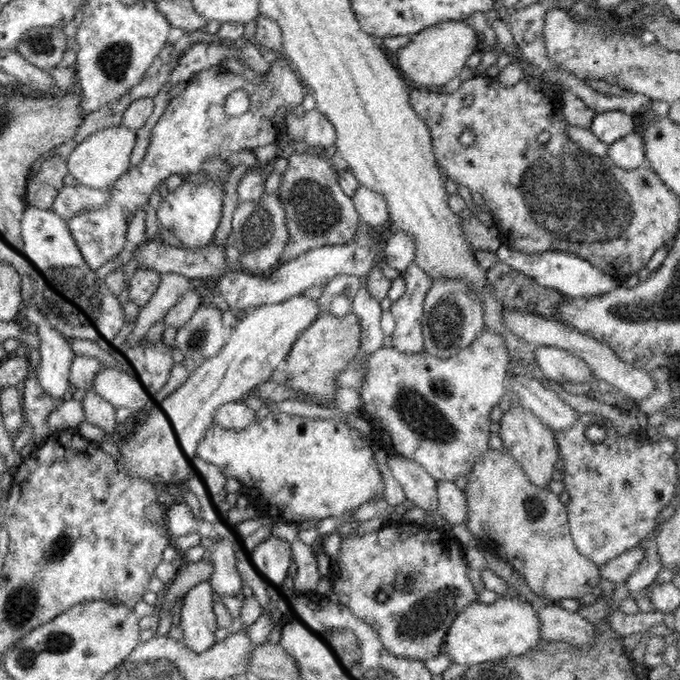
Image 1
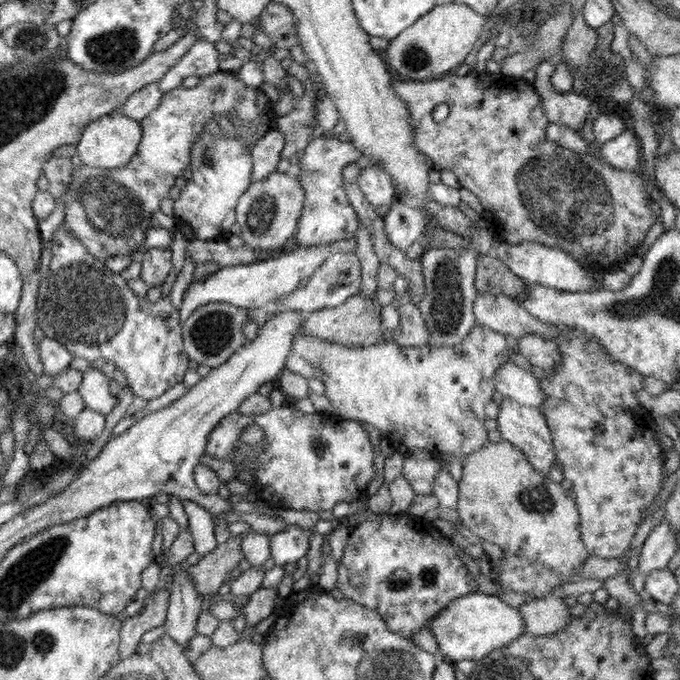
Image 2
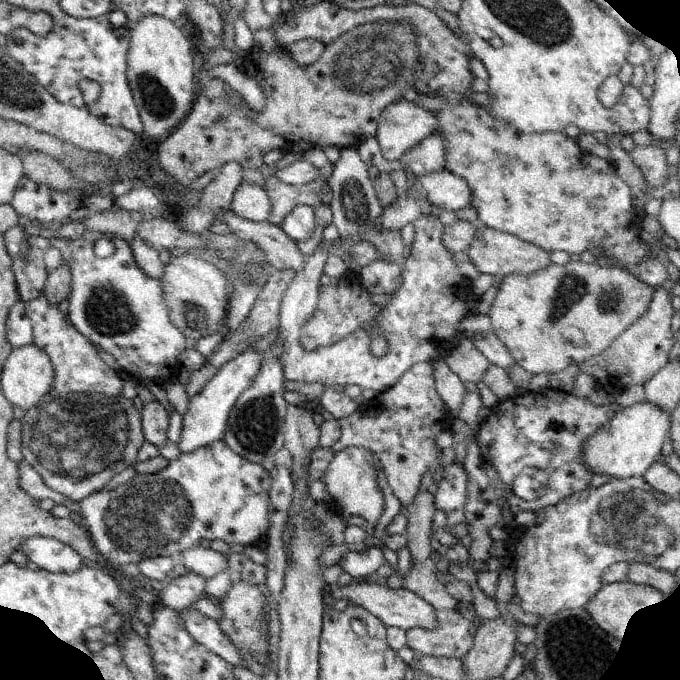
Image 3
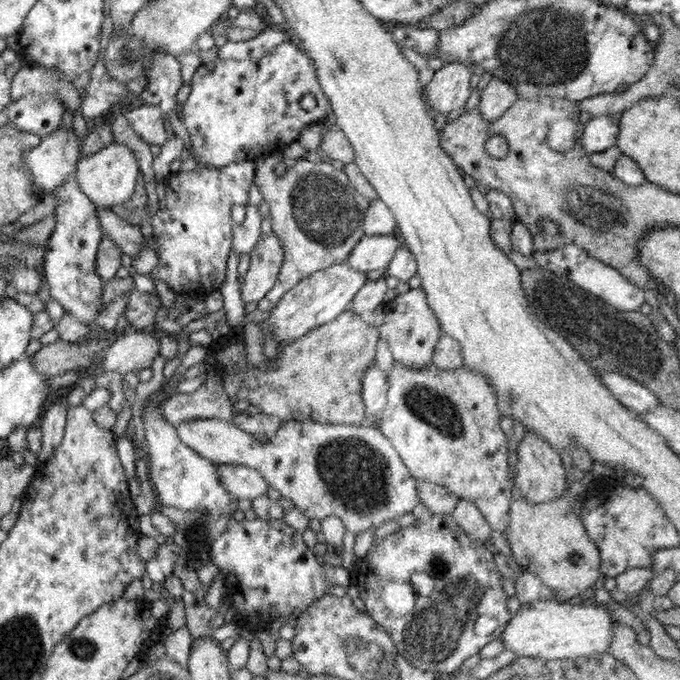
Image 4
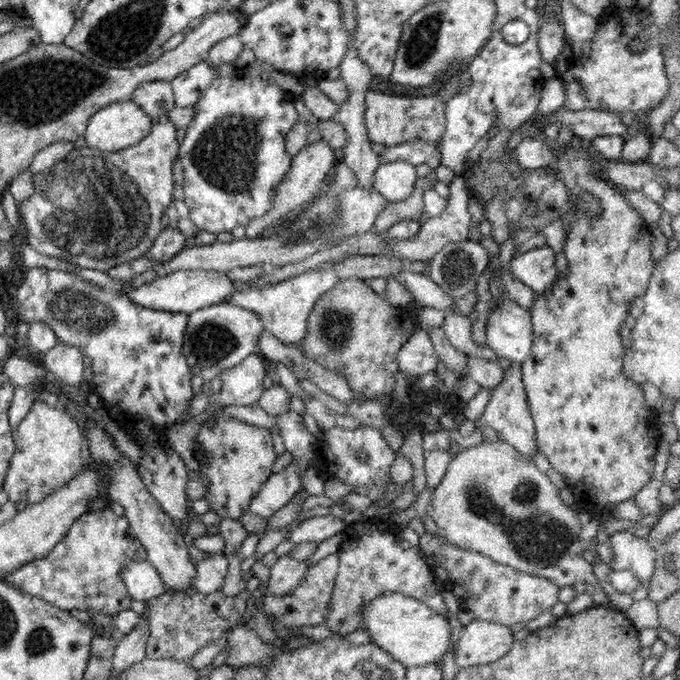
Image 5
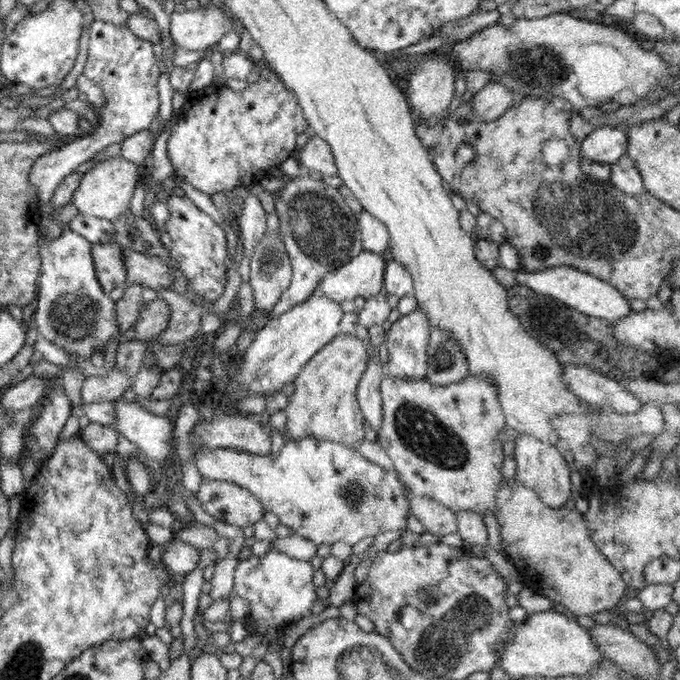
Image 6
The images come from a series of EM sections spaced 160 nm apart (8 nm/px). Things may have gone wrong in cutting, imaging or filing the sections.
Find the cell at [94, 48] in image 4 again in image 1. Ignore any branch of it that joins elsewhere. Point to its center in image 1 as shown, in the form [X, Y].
[53, 4]

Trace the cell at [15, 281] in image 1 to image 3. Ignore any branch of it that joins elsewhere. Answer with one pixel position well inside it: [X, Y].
[51, 554]

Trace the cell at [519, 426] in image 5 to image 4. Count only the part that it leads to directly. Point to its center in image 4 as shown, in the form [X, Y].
[541, 478]

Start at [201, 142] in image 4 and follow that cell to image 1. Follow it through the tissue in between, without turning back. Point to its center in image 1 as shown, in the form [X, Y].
[193, 128]

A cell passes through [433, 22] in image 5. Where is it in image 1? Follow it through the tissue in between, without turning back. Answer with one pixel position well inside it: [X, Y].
[438, 53]

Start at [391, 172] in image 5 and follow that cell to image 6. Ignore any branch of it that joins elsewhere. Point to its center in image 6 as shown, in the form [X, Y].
[374, 235]

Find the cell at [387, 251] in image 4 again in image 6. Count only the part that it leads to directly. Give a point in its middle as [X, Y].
[365, 277]

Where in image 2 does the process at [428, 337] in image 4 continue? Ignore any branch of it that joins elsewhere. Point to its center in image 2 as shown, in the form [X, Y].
[412, 331]

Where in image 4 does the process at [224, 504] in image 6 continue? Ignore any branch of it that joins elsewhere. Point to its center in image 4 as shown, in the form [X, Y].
[241, 482]

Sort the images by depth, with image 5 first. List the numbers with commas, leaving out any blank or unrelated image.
5, 3, 2, 1, 6, 4

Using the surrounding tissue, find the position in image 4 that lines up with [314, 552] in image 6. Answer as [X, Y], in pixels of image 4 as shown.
[302, 523]

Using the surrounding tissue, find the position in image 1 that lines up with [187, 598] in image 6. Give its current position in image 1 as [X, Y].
[185, 561]

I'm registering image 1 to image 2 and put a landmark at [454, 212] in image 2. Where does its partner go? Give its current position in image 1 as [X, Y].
[454, 221]

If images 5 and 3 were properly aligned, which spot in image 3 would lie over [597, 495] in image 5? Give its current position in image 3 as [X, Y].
[602, 233]

